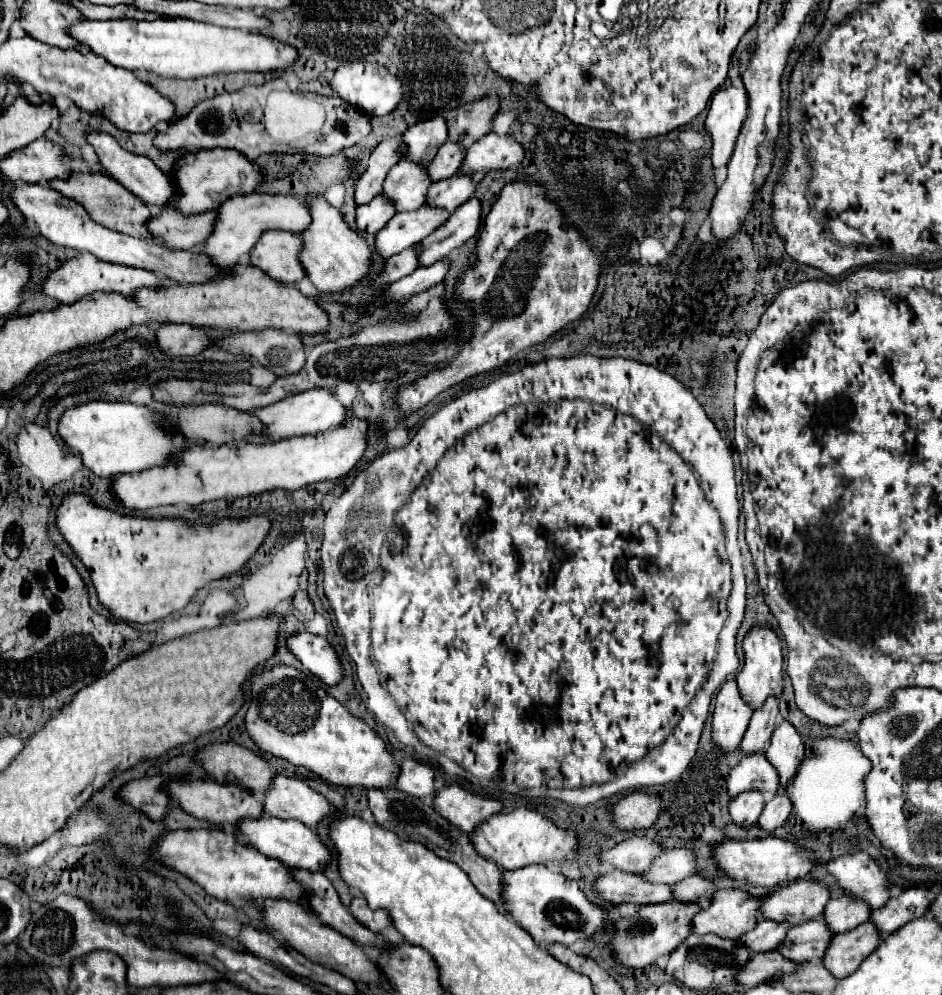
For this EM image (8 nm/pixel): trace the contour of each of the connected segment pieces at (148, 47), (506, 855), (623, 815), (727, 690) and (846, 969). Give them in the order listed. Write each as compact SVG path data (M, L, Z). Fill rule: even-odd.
M80 16L76 24L72 24L66 34L78 44L84 46L86 50L94 52L96 56L102 56L106 62L138 72L154 72L162 78L200 78L200 76L210 76L210 74L228 74L228 72L270 72L270 70L284 70L294 64L296 60L296 50L278 42L264 38L260 34L244 32L244 30L230 30L230 28L220 28L212 24L202 24L202 22L192 22L192 20L90 20L86 16Z
M516 808L514 812L498 812L484 820L474 834L470 834L474 850L484 858L496 862L504 870L518 870L526 864L548 864L558 860L572 860L578 856L578 840L572 832L554 826L536 810Z
M632 792L614 804L610 814L620 830L650 828L660 816L660 798L646 792Z
M734 680L724 682L722 690L716 696L714 716L712 716L712 740L722 754L732 754L748 728L752 710L740 698L738 686Z
M870 922L844 932L844 934L834 934L828 950L824 954L824 966L832 972L834 978L846 978L854 968L860 966L860 962L876 950L880 938L878 932Z

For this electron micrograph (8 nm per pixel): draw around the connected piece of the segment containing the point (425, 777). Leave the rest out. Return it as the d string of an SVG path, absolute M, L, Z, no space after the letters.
M404 758L400 762L400 772L398 772L398 780L394 782L394 788L408 792L410 796L416 798L424 798L424 796L434 796L436 788L434 788L434 772L430 766L412 760L412 758Z

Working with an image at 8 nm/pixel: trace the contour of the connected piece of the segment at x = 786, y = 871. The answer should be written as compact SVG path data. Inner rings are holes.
M772 836L760 840L742 840L742 842L724 840L712 848L714 866L724 876L732 880L744 880L750 886L764 886L764 888L774 888L780 882L804 878L814 868L814 858L816 856L812 852L806 852L794 842L772 838Z

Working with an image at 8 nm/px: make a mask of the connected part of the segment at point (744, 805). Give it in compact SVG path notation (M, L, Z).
M742 792L730 802L730 818L742 828L750 828L758 822L764 808L764 796L760 792Z

